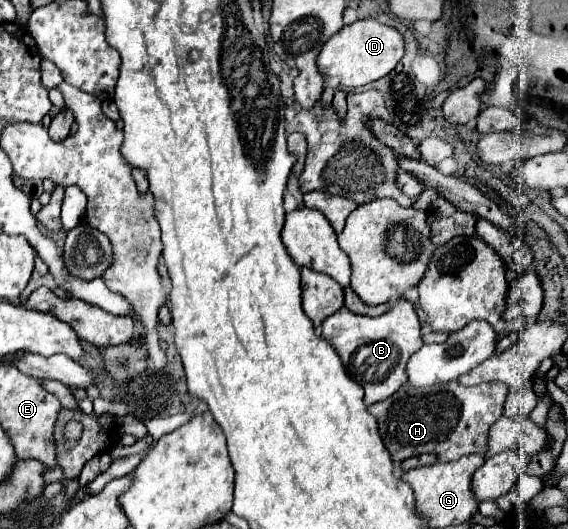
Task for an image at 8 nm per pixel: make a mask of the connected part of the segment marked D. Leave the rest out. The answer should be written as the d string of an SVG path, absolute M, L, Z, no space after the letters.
M363 19L343 27L323 45L321 53L317 55L317 69L323 77L337 77L343 87L355 89L385 77L391 69L395 69L401 57L403 35L393 27L377 23L375 19Z

